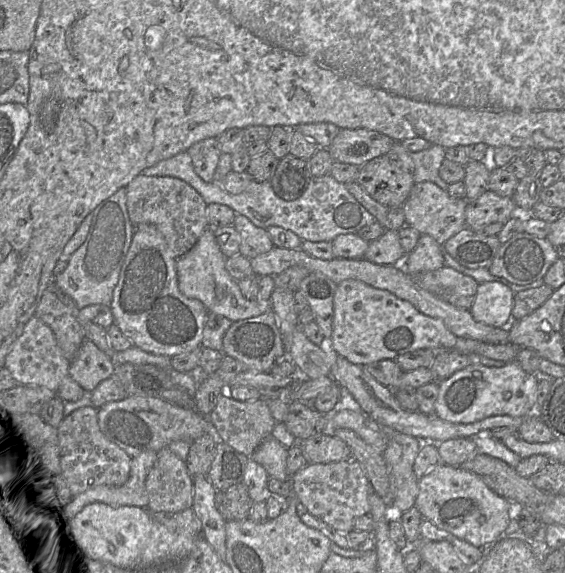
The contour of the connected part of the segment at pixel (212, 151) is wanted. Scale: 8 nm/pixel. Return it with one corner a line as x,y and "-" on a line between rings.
208,138
193,144
188,150
196,174
205,182
214,181
214,174
221,150
216,138

